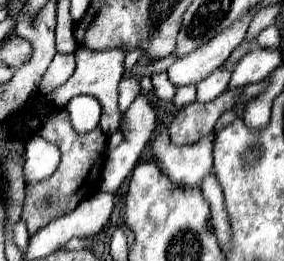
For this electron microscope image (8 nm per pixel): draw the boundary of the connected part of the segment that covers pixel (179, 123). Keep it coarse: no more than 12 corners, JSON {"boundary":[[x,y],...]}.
{"boundary":[[238,91],[180,109],[168,127],[174,145],[190,145],[214,131],[218,117],[242,111]]}

